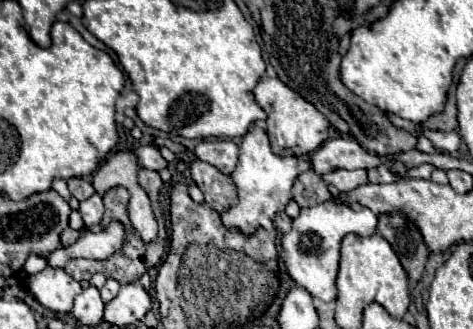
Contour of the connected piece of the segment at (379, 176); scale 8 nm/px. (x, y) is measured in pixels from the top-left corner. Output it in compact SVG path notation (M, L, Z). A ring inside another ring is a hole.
M385 165L378 168L369 169L367 171L367 175L370 184L389 184L396 182L401 178Z

